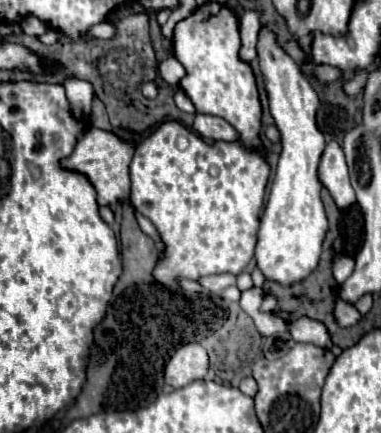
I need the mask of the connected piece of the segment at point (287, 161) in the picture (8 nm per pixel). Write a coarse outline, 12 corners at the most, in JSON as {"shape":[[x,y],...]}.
{"shape":[[269,28],[257,54],[283,148],[255,260],[287,286],[327,232],[317,94]]}

